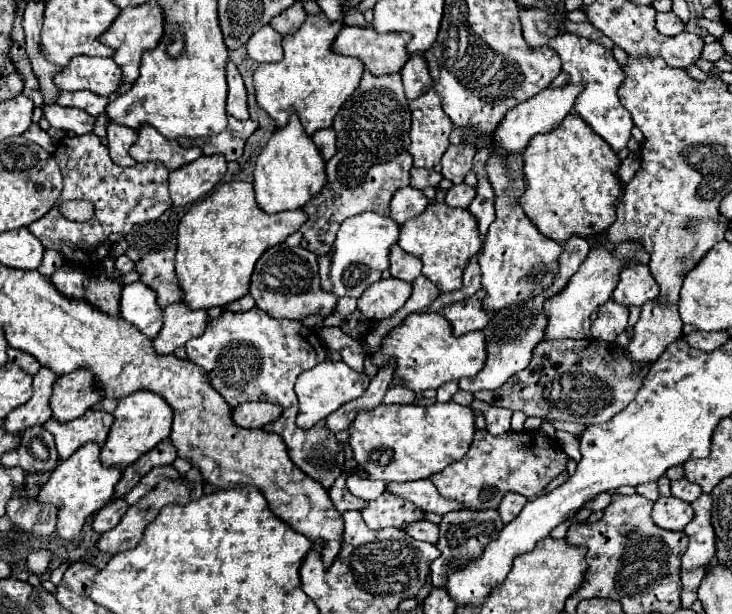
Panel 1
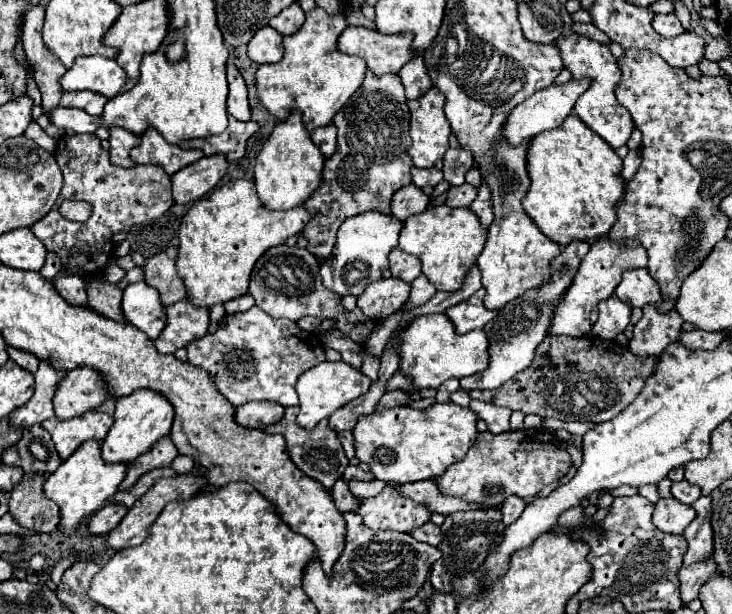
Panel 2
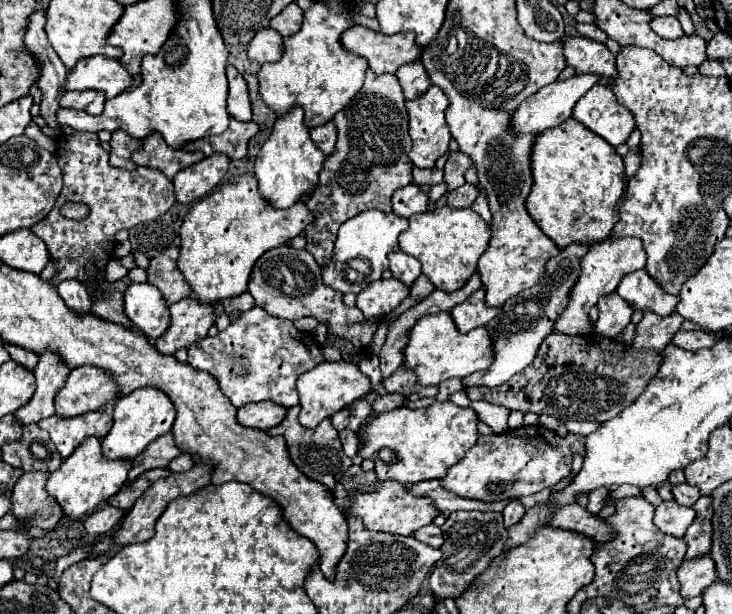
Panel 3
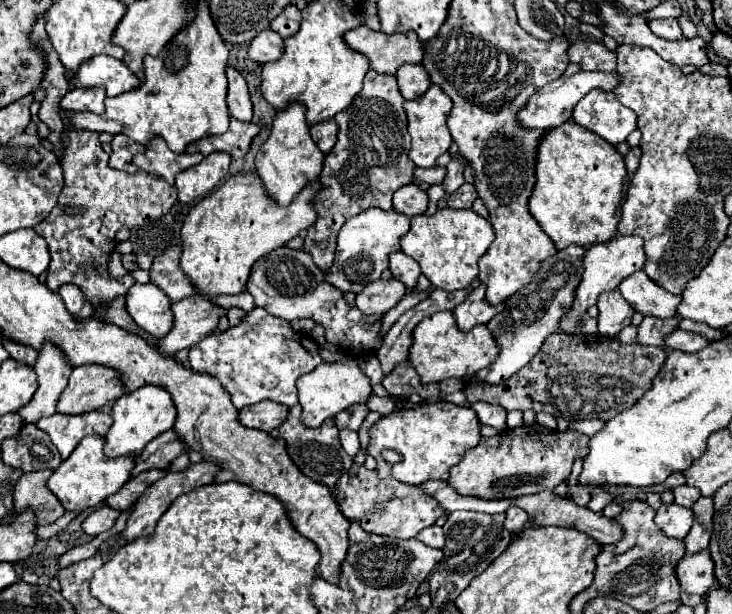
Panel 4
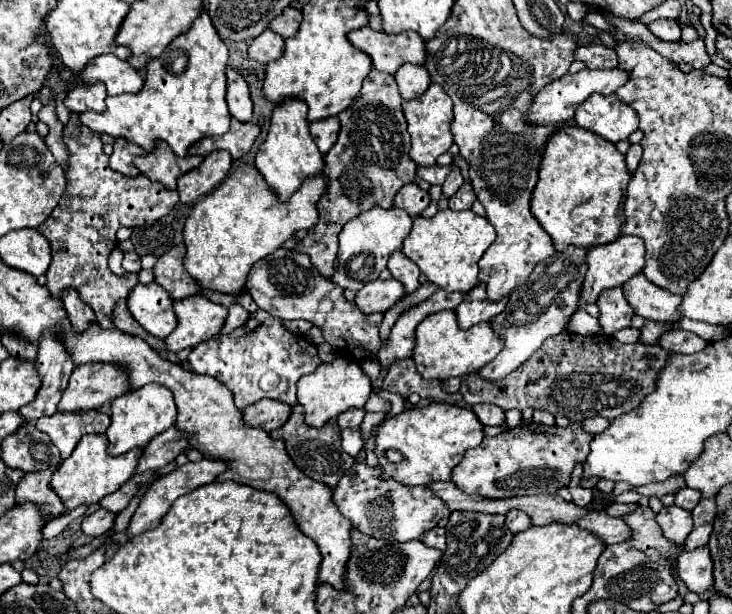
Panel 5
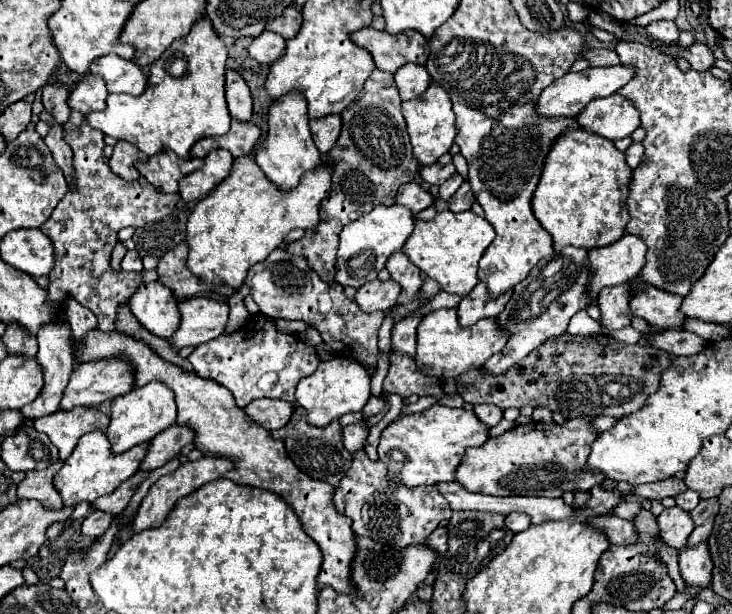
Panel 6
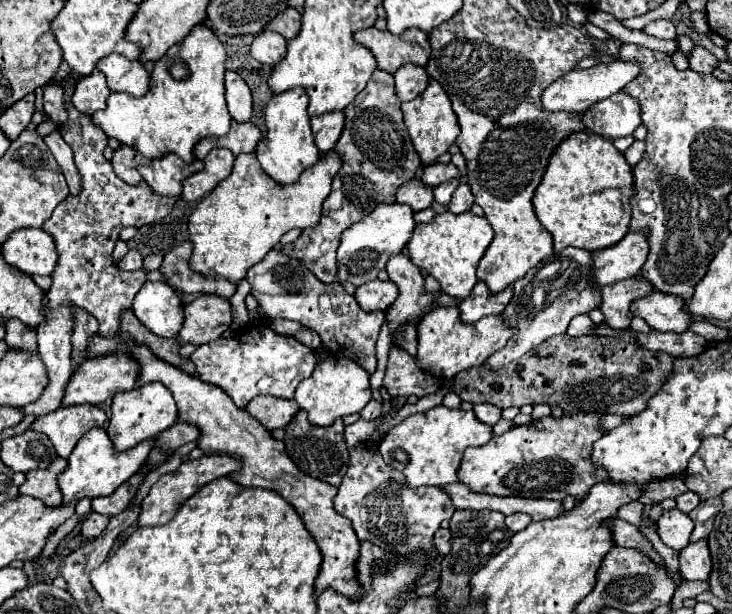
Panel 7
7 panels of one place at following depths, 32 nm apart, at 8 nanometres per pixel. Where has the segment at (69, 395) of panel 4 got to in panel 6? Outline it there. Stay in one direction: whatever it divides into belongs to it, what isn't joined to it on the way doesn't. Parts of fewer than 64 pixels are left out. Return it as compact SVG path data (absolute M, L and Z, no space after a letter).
M104 358L104 360L92 360L76 364L72 378L66 386L64 398L60 402L60 408L70 410L74 406L94 406L98 408L102 402L112 400L120 394L126 394L134 388L134 366L126 362L124 358Z

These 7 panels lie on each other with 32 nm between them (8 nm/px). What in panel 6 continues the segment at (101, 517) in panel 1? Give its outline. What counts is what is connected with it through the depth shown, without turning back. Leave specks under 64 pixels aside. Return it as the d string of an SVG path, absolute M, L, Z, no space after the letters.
M94 510L82 520L82 534L90 536L90 538L100 538L104 534L104 530L110 526L110 522L112 522L112 514Z

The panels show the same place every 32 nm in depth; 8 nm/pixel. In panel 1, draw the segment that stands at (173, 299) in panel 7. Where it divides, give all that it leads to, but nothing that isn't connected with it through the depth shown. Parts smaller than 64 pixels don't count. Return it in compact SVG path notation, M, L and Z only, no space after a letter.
M144 282L126 284L122 288L120 314L124 320L134 324L148 338L156 338L162 328L162 308L158 306L156 292Z

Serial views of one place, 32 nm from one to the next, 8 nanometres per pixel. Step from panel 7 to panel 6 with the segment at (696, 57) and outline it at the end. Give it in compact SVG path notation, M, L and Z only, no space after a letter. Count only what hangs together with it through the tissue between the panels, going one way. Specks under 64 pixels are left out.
M694 42L688 50L682 50L680 46L668 48L668 50L664 50L664 54L672 56L672 58L684 56L684 58L690 62L692 70L696 70L696 72L706 72L706 70L710 70L710 68L714 66L714 62L716 62L714 54L712 54L704 44L698 44L698 42Z

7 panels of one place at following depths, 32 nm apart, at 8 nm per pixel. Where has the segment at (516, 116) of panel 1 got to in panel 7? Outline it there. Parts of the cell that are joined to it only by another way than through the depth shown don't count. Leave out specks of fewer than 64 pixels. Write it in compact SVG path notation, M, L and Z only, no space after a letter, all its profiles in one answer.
M614 60L612 64L596 64L592 68L578 68L550 84L542 94L542 104L550 112L584 112L590 108L590 104L596 104L598 100L604 100L616 92L620 92L630 80L634 80L640 74L640 66L634 62Z

